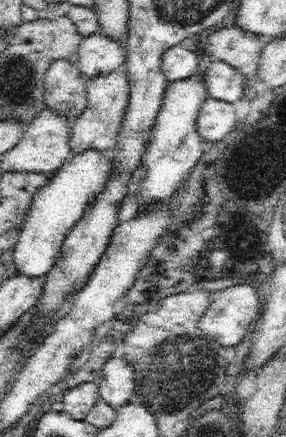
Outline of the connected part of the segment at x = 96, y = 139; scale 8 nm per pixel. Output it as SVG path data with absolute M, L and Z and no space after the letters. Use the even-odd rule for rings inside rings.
M113 71L110 75L86 80L87 105L70 131L71 155L83 153L87 149L113 152L128 106L130 89L128 78L123 72Z

